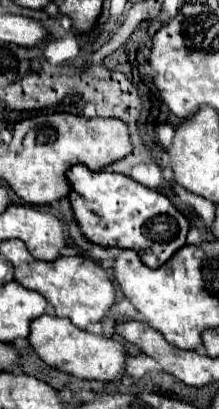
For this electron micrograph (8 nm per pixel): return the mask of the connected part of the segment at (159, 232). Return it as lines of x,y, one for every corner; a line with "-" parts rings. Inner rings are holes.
71,166
65,172
71,182
69,202
73,208
75,222
83,232
85,240
99,246
117,246
135,250
149,268
165,264
175,250
185,244
185,234
189,232
189,220
159,192
149,190
125,174
113,172
93,172
87,166
-
165,214
177,222
177,232
165,242

